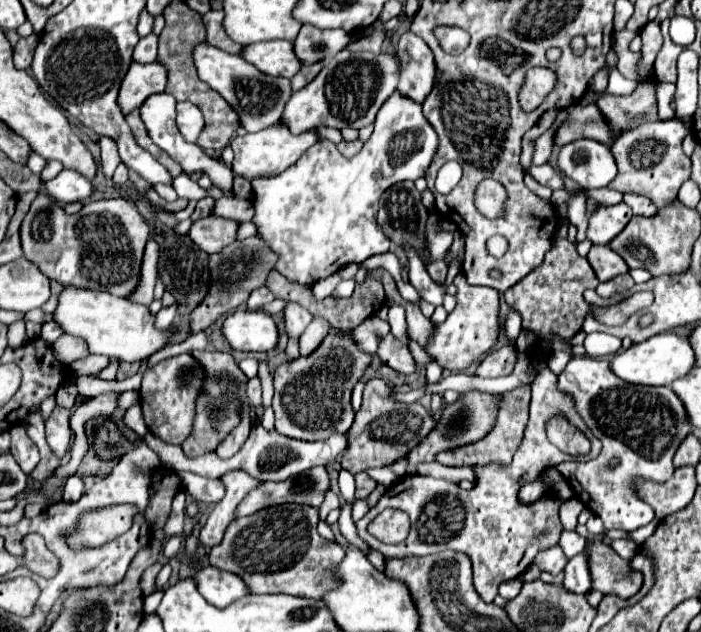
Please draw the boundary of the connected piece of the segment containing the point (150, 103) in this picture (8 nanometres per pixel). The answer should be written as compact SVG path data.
M161 92L161 94L151 94L151 96L145 100L145 104L141 106L141 120L145 122L151 140L153 140L159 148L163 148L177 164L181 164L181 168L183 168L185 174L191 176L191 174L195 174L195 172L205 172L205 174L209 174L209 178L213 180L213 184L217 184L219 188L223 188L223 190L229 192L229 190L231 190L231 184L233 184L233 172L231 172L231 168L227 168L221 160L211 158L211 156L209 156L203 148L199 148L197 144L185 142L185 138L181 136L181 132L177 130L177 124L175 124L175 104L177 104L177 100L175 100L171 94Z

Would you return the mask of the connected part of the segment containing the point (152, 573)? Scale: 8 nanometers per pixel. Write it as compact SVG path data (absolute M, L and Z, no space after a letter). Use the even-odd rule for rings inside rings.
M155 562L153 566L149 566L149 568L143 572L143 576L141 576L141 590L145 592L145 596L149 596L149 594L155 592L155 580L157 580L159 570L161 570L161 564Z

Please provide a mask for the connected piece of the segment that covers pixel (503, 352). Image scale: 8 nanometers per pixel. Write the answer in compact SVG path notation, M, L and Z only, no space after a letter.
M503 346L501 350L489 352L479 364L477 364L477 376L483 378L497 378L497 376L507 376L513 372L515 364L515 348L513 346Z

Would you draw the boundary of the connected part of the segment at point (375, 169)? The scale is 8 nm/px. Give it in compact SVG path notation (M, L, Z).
M395 92L377 112L375 130L357 156L345 158L337 152L333 142L319 140L297 160L297 164L289 166L289 170L281 172L279 176L251 180L255 206L253 222L257 224L257 236L263 238L267 246L279 254L275 270L299 284L315 284L317 280L341 270L345 264L361 264L373 254L387 252L391 242L375 222L377 202L389 186L405 180L415 182L417 178L423 178L435 154L437 134L433 126L429 126L421 104Z

